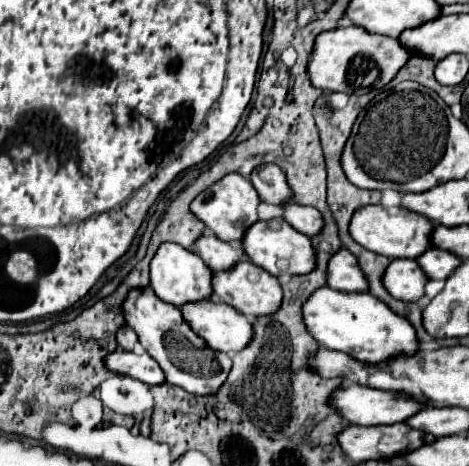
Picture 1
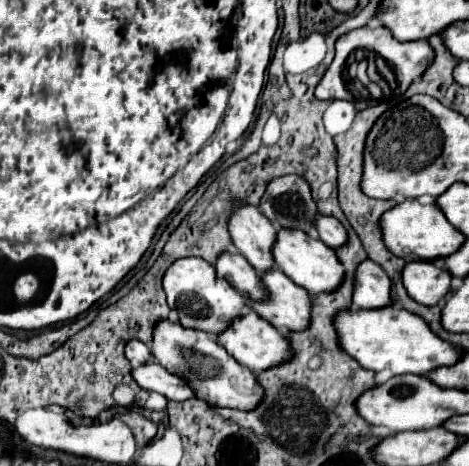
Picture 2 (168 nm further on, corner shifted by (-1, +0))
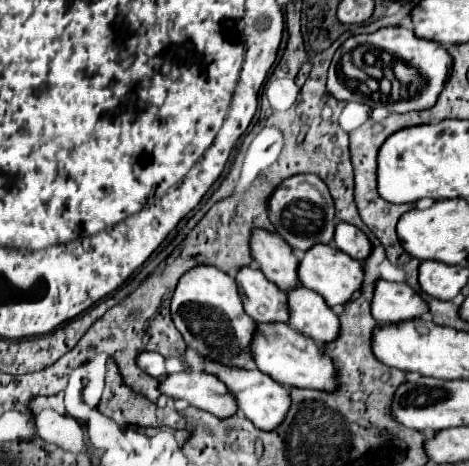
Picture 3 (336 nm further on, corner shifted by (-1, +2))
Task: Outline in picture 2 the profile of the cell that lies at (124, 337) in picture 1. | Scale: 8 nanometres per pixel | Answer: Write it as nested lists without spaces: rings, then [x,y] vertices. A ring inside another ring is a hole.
[[[130,340],[126,344],[126,358],[130,360],[132,366],[138,366],[138,364],[144,364],[150,360],[150,348],[140,342],[140,340]]]

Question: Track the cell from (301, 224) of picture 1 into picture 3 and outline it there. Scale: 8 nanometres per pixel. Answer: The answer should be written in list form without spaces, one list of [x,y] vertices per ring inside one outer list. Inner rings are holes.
[[[340,222],[340,224],[336,226],[334,244],[336,244],[342,252],[350,254],[350,256],[356,258],[356,260],[366,260],[366,258],[370,256],[370,252],[372,252],[372,246],[370,246],[368,236],[366,236],[360,228],[356,228],[356,226],[352,226],[352,224],[344,224],[344,222]]]

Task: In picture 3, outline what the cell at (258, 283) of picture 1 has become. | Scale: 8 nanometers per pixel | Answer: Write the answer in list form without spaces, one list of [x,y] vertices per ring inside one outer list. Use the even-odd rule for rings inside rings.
[[[298,286],[288,294],[290,326],[312,338],[320,348],[334,342],[340,334],[340,320],[320,294]]]

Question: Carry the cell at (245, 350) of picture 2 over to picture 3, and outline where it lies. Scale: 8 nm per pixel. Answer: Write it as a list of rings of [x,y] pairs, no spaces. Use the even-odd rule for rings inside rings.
[[[258,324],[258,328],[260,330],[254,334],[254,342],[250,348],[260,372],[266,372],[270,378],[274,378],[284,386],[310,388],[322,392],[338,390],[340,382],[338,382],[334,362],[310,338],[292,330],[288,324]]]

